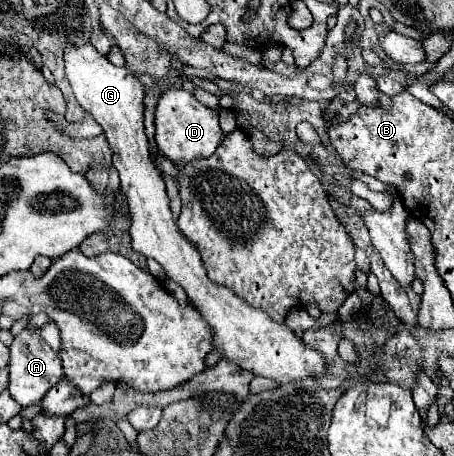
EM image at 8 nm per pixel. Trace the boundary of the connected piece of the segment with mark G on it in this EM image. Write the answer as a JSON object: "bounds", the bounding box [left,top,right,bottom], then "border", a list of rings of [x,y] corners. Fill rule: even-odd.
{"bounds":[64,43,324,383],"border":[[[90,43],[66,45],[64,49],[66,79],[78,99],[78,103],[104,127],[104,135],[114,151],[112,165],[120,173],[120,191],[126,195],[132,213],[132,249],[144,257],[158,261],[172,281],[176,281],[188,295],[192,307],[206,319],[212,329],[212,345],[222,353],[222,359],[234,361],[238,367],[274,379],[278,383],[290,383],[294,379],[312,377],[324,373],[324,359],[314,349],[308,349],[300,337],[296,337],[284,323],[270,321],[268,315],[250,307],[238,299],[230,289],[212,283],[202,267],[196,247],[178,231],[172,217],[166,185],[150,163],[148,139],[144,137],[144,87],[138,83],[128,67],[112,65]]]}

